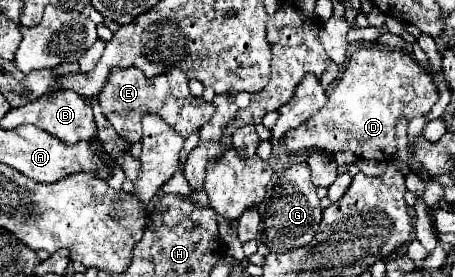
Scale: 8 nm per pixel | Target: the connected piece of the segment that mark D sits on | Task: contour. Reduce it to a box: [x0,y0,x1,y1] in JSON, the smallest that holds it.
[282,44,438,162]

